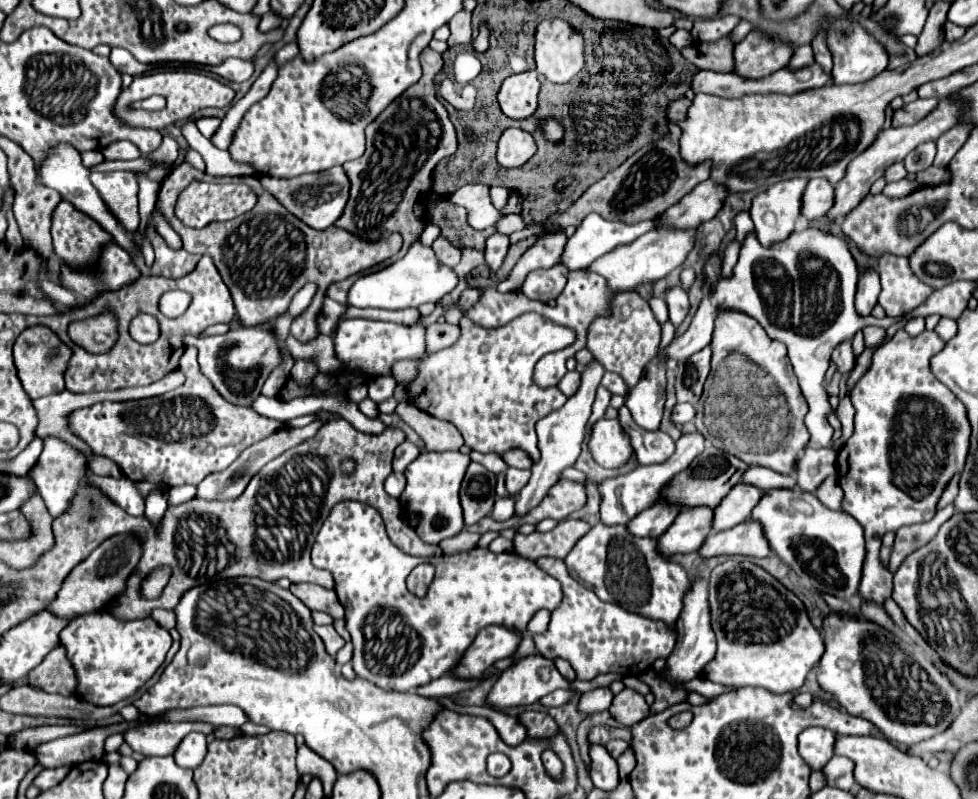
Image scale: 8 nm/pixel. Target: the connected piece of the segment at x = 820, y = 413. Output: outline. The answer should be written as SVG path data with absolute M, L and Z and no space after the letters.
M806 227L806 231L792 231L784 241L772 243L770 247L764 247L756 239L756 231L750 231L742 241L740 257L732 269L732 275L716 283L714 293L704 297L704 301L698 305L690 327L682 335L676 335L664 349L660 349L656 363L666 365L666 359L674 357L676 361L682 361L694 355L712 339L716 309L740 309L758 319L772 339L778 339L788 347L790 363L794 365L800 389L810 405L806 415L810 443L828 447L834 429L828 423L828 413L832 413L832 407L824 389L824 375L828 371L834 347L844 339L852 339L858 329L868 325L890 327L896 321L912 317L908 313L898 319L876 319L872 315L864 317L856 313L854 301L858 279L858 267L848 249L848 241L834 235L832 231Z

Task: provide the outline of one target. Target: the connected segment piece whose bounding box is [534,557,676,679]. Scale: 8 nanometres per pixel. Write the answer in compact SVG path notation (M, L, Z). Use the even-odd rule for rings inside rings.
M540 557L536 565L548 575L556 577L562 583L564 599L558 609L554 609L544 635L534 635L536 649L552 659L562 657L570 661L576 671L576 679L594 679L600 673L616 675L640 675L652 667L656 659L666 659L676 643L676 633L664 629L660 621L652 621L640 615L634 615L614 603L604 603L596 597L592 589L586 589L574 577L570 577L562 559Z

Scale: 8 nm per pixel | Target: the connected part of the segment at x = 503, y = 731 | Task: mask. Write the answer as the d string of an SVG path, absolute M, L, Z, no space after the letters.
M449 697L436 699L440 701L445 708L457 713L468 713L468 715L482 716L492 721L492 725L496 727L496 731L500 733L500 737L508 743L508 745L518 745L526 739L526 729L524 725L518 721L518 717L488 709L488 707L481 706L461 706L454 703Z

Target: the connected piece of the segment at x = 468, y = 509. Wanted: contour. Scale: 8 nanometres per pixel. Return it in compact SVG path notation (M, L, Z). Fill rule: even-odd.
M470 463L460 489L464 523L474 525L490 513L496 501L496 475L480 463Z

